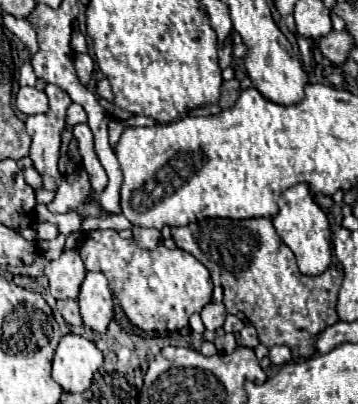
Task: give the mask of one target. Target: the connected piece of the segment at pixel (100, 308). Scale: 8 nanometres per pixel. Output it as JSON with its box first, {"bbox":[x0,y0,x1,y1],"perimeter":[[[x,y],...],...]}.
{"bbox":[79,272,113,334],"perimeter":[[[87,272],[79,292],[79,306],[83,324],[97,334],[105,334],[113,320],[113,294],[101,272]]]}

